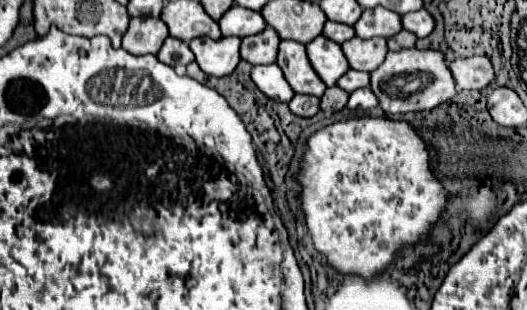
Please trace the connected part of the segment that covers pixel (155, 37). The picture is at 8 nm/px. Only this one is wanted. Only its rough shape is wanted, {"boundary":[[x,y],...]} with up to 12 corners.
{"boundary":[[135,17],[123,49],[147,55],[161,49],[167,29],[161,19]]}

